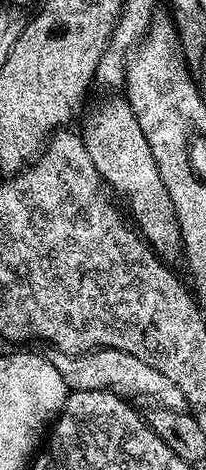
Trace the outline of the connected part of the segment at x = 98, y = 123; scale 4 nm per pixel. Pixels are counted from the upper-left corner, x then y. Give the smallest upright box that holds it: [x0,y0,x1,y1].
[84,97,184,260]

